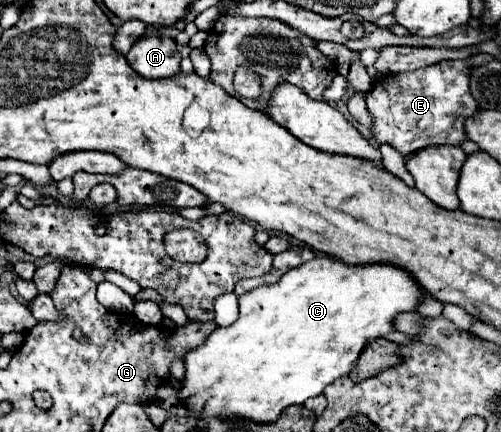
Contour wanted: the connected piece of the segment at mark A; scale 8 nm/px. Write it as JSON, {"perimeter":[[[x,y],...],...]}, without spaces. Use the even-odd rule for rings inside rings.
{"perimeter":[[[151,32],[137,40],[125,54],[125,60],[143,78],[169,78],[181,72],[181,54],[177,52],[177,42],[159,32]]]}

